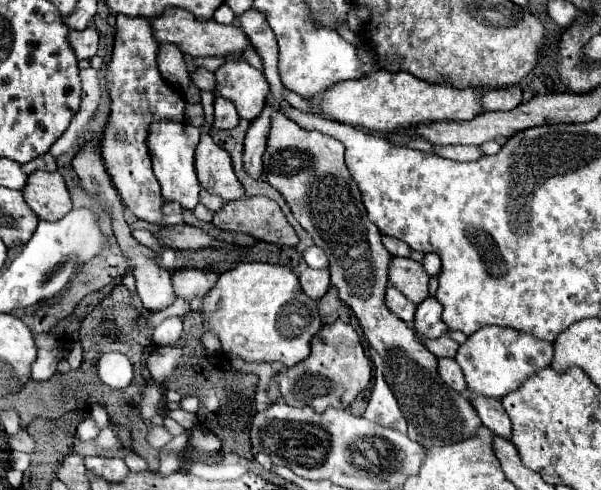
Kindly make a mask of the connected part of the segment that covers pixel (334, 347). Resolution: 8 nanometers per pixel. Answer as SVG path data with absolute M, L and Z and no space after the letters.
M345 322L323 326L313 336L311 354L293 368L283 368L277 372L277 388L285 404L297 408L311 404L317 412L323 412L327 406L349 408L355 396L367 388L369 380L371 360L365 356L359 334Z

